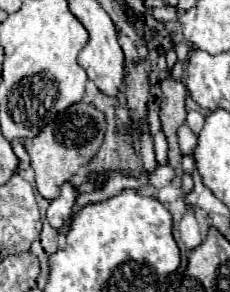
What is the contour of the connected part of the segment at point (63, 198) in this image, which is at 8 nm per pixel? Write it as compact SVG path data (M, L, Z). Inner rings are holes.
M70 185L61 187L60 197L50 203L46 213L46 218L52 227L61 228L70 219L72 207L78 195L75 187Z

